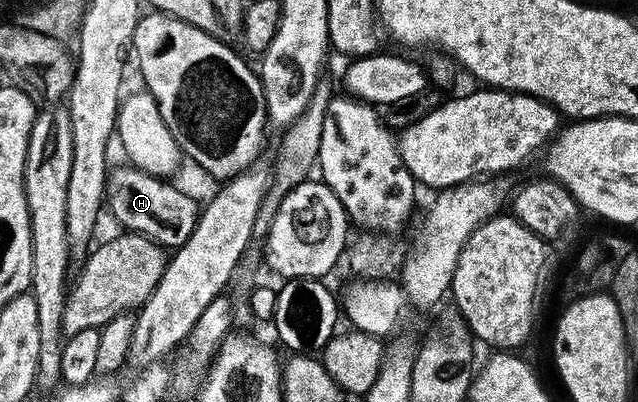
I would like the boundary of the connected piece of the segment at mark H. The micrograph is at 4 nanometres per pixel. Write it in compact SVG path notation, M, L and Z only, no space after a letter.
M135 166L109 169L106 178L105 207L123 225L123 229L139 232L161 247L176 250L186 244L194 232L196 208L186 192L170 185L169 181L151 176Z

